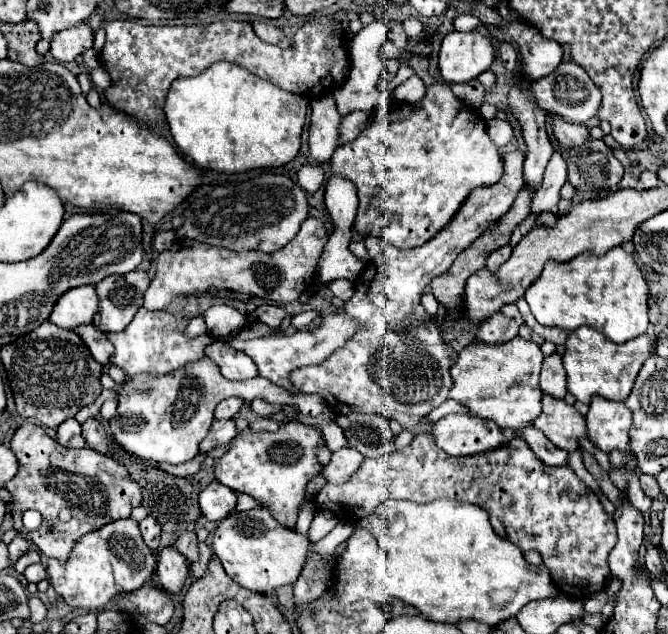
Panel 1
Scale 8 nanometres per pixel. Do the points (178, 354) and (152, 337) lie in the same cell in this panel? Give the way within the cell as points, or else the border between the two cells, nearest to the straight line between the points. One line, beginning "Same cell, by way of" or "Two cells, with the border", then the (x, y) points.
Same cell, by way of (174, 354), (166, 340)

